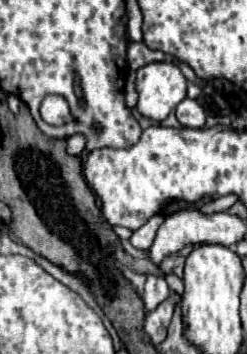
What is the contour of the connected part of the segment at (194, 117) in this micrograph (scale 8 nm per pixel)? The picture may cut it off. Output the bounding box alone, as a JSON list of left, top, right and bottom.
[175,98,206,128]

